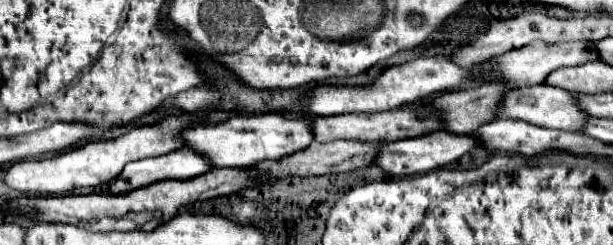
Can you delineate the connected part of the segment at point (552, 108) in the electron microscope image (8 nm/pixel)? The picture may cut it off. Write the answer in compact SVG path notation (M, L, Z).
M536 84L536 86L526 86L512 90L504 96L500 104L500 114L498 118L514 118L514 120L526 120L536 126L548 126L548 128L560 128L560 130L578 130L578 126L584 126L590 118L582 106L578 106L578 94L558 88L558 86L548 86L548 84Z

